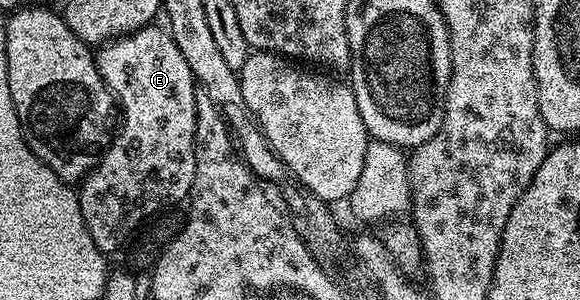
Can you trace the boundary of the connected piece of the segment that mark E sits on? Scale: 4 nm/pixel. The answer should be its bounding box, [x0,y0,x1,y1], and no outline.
[77,23,197,255]

